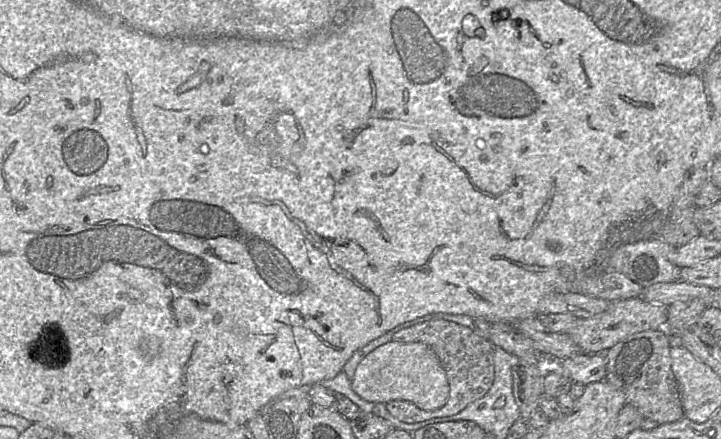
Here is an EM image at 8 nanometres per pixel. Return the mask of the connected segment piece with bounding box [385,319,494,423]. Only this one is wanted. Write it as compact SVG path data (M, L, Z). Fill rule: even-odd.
M430 319L408 328L401 329L394 333L391 341L397 343L412 343L423 342L429 346L437 355L441 365L443 366L447 380L449 383L449 398L444 406L436 410L423 410L418 408L415 404L405 400L393 400L385 404L388 412L405 423L416 423L429 420L431 418L452 416L477 399L482 398L490 389L494 380L494 363L493 363L493 345L490 340L480 337L474 333L470 328L459 325L455 322L444 319Z

